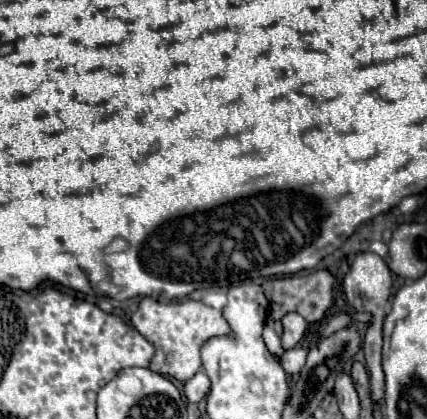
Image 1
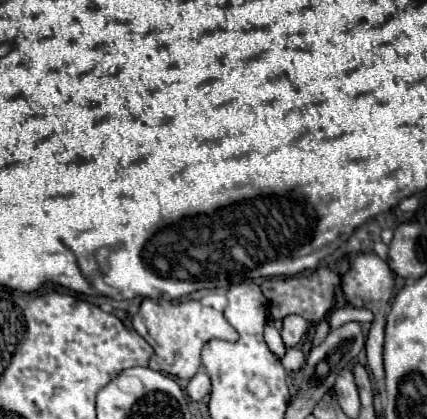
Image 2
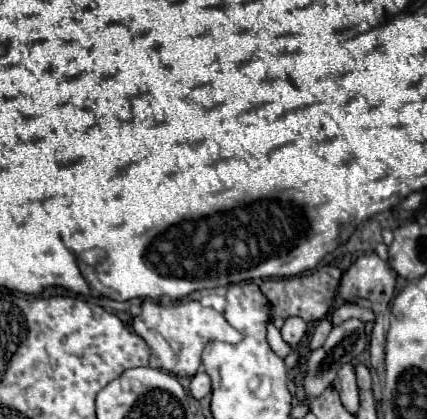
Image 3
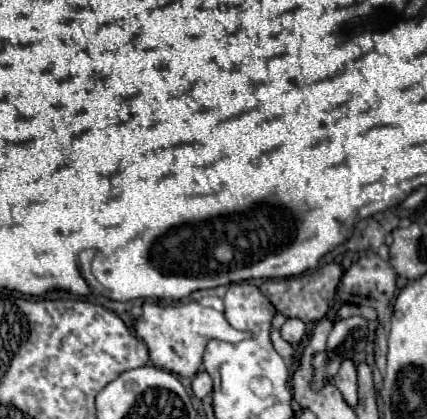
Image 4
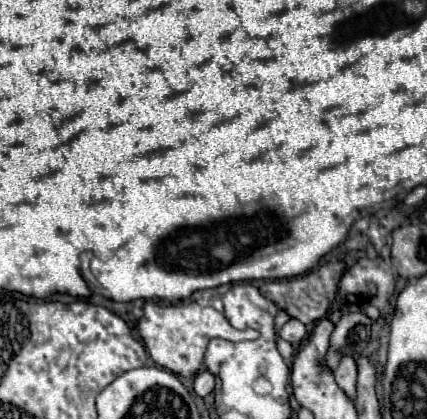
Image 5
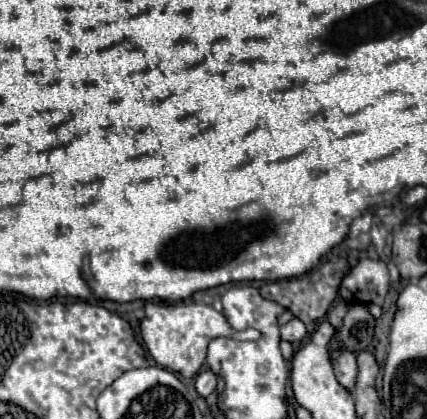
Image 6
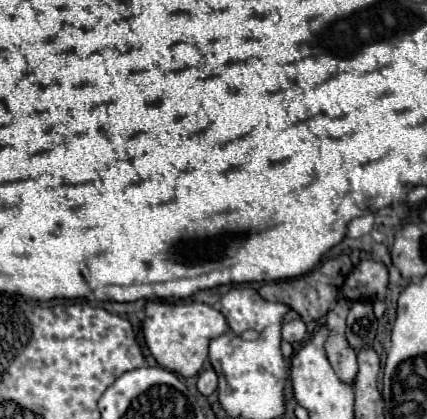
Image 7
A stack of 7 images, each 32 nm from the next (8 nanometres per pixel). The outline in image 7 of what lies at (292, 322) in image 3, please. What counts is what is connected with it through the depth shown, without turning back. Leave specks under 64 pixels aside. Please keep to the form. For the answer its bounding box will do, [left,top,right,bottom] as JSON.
[282,320,306,344]

